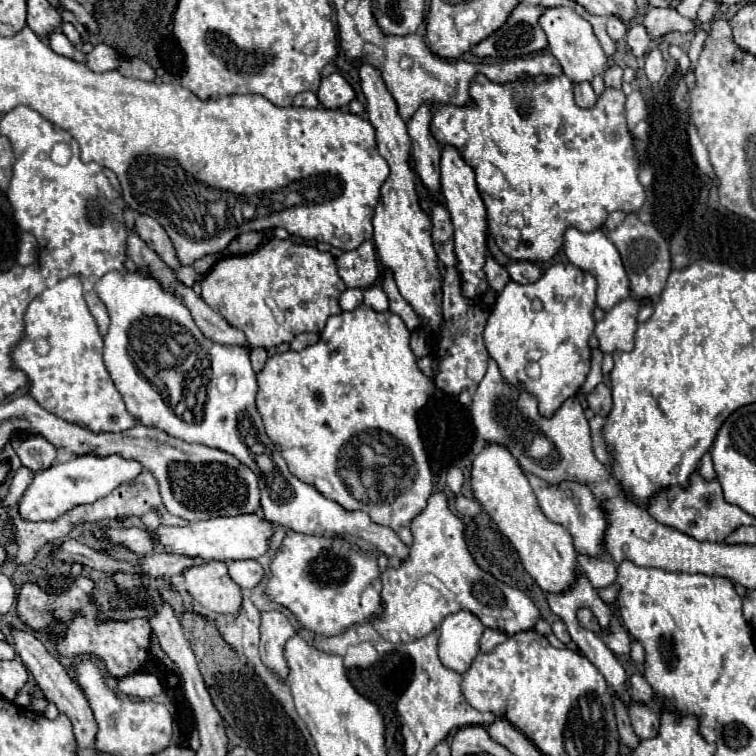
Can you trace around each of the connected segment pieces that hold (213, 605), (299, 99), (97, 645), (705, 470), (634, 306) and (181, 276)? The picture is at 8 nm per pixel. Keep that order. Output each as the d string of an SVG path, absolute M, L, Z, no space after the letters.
M211 561L189 567L181 573L181 585L169 585L171 591L185 591L205 609L215 613L237 613L241 609L241 589L227 575L225 563Z
M303 91L301 95L297 95L297 97L295 97L293 107L319 107L317 95L315 95L315 93L311 93L311 91Z
M77 577L73 583L67 585L67 589L55 593L55 591L45 591L35 583L23 585L17 601L17 611L19 617L31 625L33 629L45 629L51 625L51 621L63 619L69 621L69 631L63 639L63 643L57 643L57 651L61 655L79 655L79 653L91 653L99 659L105 661L107 671L113 677L125 677L129 673L135 673L145 661L149 653L149 637L151 637L151 627L145 619L133 619L133 621L119 621L119 623L99 623L97 621L97 609L89 601L93 593L93 581L85 577Z
M705 453L703 459L701 459L701 467L699 467L699 475L707 481L711 481L715 477L715 471L713 471L713 463L711 463L711 455Z
M625 299L611 307L595 325L595 337L599 339L599 349L603 353L633 349L639 309L641 303L637 299Z
M179 267L179 271L177 271L177 279L179 279L183 285L191 287L195 281L199 281L199 275L195 273L193 267Z

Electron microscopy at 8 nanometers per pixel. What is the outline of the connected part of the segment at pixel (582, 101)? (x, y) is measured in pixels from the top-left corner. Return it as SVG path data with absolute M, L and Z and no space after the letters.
M581 83L581 87L575 87L575 103L583 109L589 109L597 103L597 95L593 93L593 87L589 83Z

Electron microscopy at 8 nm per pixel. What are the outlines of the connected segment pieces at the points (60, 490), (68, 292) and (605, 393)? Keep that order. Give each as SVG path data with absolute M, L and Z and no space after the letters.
M83 455L65 463L55 463L45 471L37 471L33 483L27 487L19 501L19 515L25 521L55 521L77 505L95 503L97 499L111 493L115 487L133 481L141 473L141 465L119 455L97 457Z
M77 275L61 279L55 287L35 297L25 311L23 325L23 337L11 351L13 367L27 375L27 395L45 411L93 433L117 433L139 425L125 411L123 397L105 369L103 337L87 309Z
M599 383L589 395L587 395L589 409L593 409L595 415L609 415L609 387L605 383Z

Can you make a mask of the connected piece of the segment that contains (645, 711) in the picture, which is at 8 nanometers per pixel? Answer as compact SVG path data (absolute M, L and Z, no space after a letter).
M633 703L629 705L629 717L633 723L633 729L639 739L651 739L659 731L659 715L653 713L647 705Z

